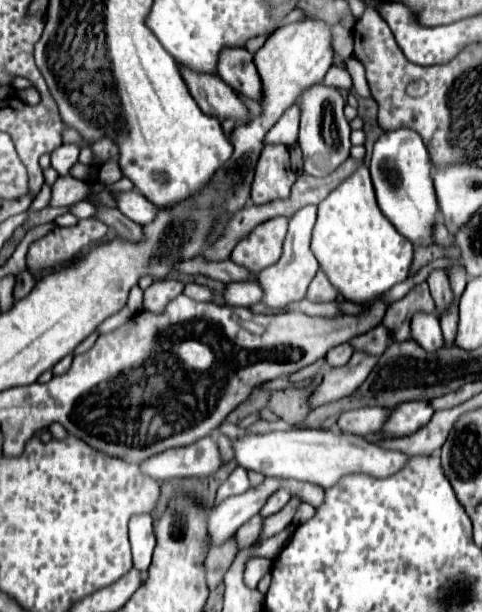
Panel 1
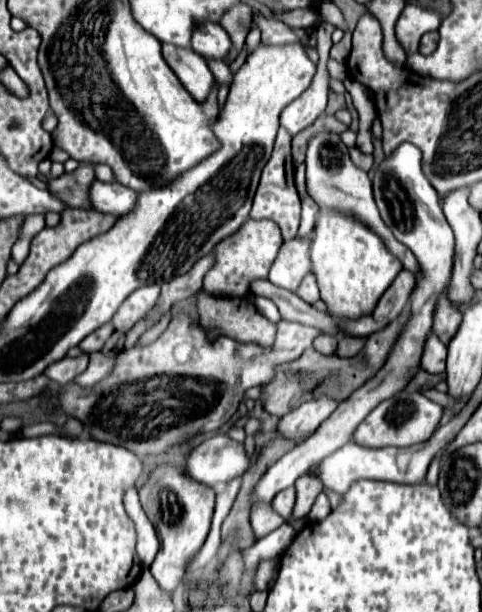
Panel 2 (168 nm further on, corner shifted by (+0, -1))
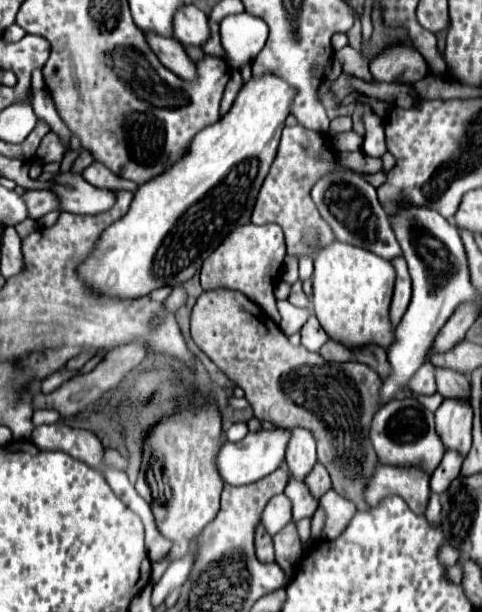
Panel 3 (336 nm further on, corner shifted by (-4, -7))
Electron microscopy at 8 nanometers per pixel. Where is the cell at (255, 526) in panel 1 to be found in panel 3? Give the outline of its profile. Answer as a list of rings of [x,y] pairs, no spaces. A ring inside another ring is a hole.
[[[275,495],[263,509],[261,525],[273,537],[291,521],[291,503],[285,495]]]

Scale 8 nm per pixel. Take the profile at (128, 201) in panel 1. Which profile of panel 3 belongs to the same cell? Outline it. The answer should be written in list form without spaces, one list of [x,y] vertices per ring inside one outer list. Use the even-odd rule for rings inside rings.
[[[59,173],[55,177],[57,195],[61,195],[61,211],[77,215],[99,215],[115,205],[115,191],[99,189],[87,183],[79,173]]]

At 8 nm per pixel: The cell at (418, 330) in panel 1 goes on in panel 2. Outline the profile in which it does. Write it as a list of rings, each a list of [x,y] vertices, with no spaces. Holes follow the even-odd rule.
[[[431,333],[427,343],[425,343],[421,369],[425,369],[427,373],[443,373],[445,371],[445,359],[447,359],[447,347],[441,345],[441,341]]]

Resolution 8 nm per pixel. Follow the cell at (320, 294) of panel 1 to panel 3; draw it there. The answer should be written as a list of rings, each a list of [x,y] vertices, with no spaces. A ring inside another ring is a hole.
[[[295,281],[295,285],[291,287],[291,295],[289,295],[289,299],[287,299],[289,303],[293,303],[295,307],[307,307],[309,305],[309,297],[305,295],[305,291],[303,291],[303,285],[299,283],[299,281]]]

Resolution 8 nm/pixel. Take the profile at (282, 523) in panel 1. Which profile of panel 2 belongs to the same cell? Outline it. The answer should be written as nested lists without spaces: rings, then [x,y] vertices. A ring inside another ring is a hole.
[[[309,473],[301,475],[301,479],[295,481],[295,489],[297,489],[297,503],[293,509],[293,519],[305,517],[311,511],[311,505],[315,503],[317,495],[323,491],[321,481],[317,481],[317,477],[309,477]]]

